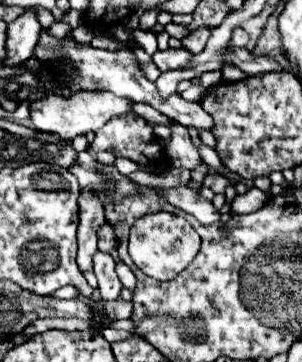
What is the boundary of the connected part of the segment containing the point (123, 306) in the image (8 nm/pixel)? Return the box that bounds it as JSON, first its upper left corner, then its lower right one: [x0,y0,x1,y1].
[104,300,132,320]

